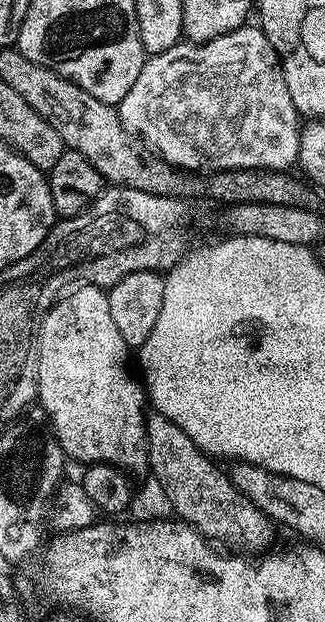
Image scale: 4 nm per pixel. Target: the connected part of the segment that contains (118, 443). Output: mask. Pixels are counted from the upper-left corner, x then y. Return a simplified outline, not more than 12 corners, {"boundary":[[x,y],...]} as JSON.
{"boundary":[[63,294],[38,398],[63,452],[146,475],[148,396],[108,294]]}

